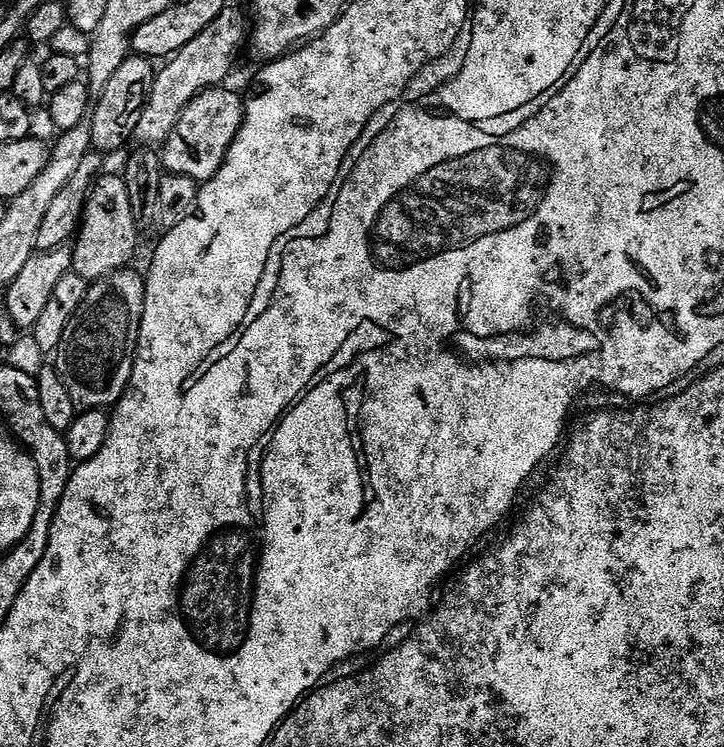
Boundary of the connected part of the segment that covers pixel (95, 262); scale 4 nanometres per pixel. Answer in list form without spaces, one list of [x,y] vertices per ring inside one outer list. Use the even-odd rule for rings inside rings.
[[[101,175],[92,185],[92,192],[84,203],[82,219],[71,245],[72,271],[89,282],[101,280],[119,268],[129,267],[133,263],[132,255],[136,252],[138,225],[134,210],[130,210],[130,194],[126,194],[126,182],[123,175],[108,175]]]

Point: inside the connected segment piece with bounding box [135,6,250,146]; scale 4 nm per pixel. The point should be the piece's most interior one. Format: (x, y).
(205, 63)

